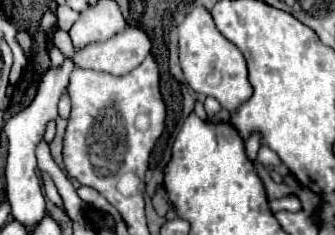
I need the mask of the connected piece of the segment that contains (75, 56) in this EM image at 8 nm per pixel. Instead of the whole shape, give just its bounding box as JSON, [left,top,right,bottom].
[54,27,152,75]

